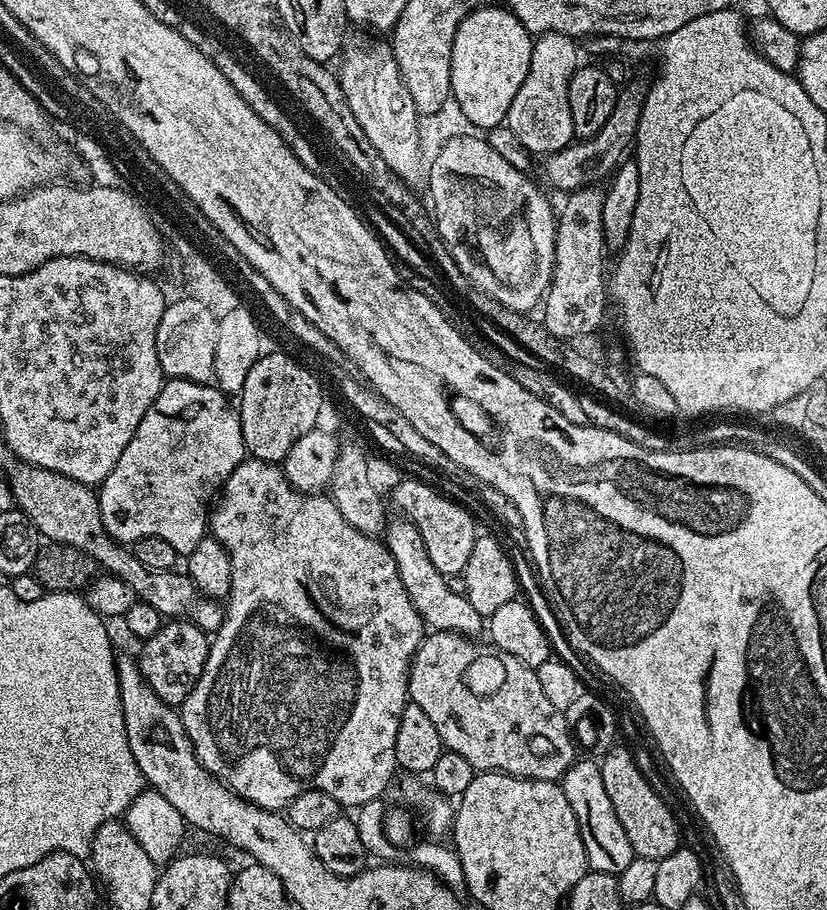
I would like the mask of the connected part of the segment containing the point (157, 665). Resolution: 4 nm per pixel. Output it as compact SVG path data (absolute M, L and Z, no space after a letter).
M176 618L171 622L161 623L158 634L143 641L144 648L138 655L138 663L142 678L162 698L162 702L173 706L179 706L194 690L202 670L206 666L208 646L210 643L209 633L204 632L198 625L184 618Z

